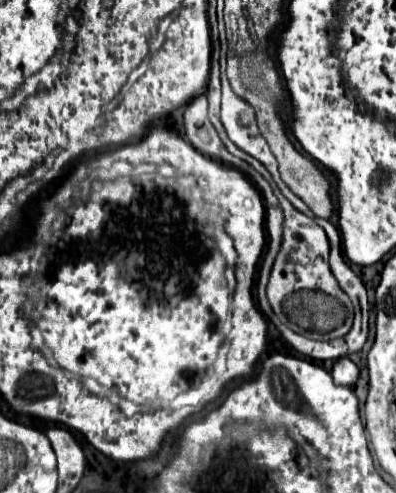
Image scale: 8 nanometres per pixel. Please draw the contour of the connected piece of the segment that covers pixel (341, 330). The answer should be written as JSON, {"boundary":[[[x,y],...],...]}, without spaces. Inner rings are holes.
{"boundary":[[[273,183],[271,187],[281,203],[285,221],[281,249],[275,257],[267,283],[269,305],[279,317],[279,321],[295,333],[317,341],[343,337],[353,323],[353,305],[349,297],[341,291],[341,287],[335,283],[335,277],[331,277],[331,269],[327,267],[327,235],[319,225],[315,225],[313,219],[295,211],[295,207],[291,207],[291,203],[281,195],[279,187],[275,187]]]}

